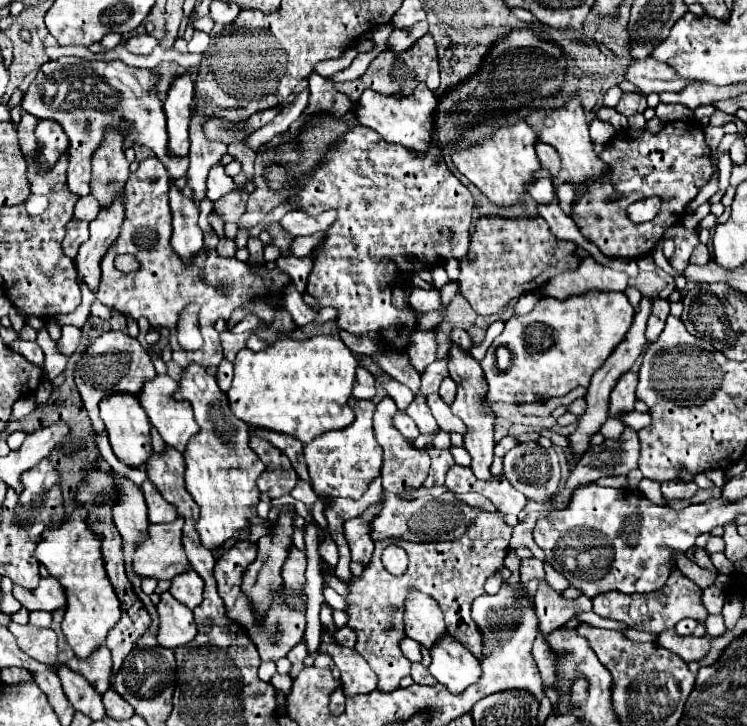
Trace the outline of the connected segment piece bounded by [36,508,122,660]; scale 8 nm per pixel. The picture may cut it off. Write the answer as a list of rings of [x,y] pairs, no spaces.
[[[76,508],[58,530],[44,532],[40,544],[36,546],[36,558],[40,564],[44,564],[64,586],[66,614],[62,620],[62,632],[74,650],[74,656],[80,660],[90,658],[104,644],[108,632],[122,616],[120,600],[114,594],[104,570],[104,560],[100,558],[100,540],[86,528],[84,514],[88,514],[84,508]]]

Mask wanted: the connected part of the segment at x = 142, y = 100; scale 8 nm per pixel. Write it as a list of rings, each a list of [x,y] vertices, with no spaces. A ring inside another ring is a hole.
[[[58,58],[42,64],[36,78],[32,80],[28,92],[22,98],[22,108],[36,118],[52,118],[56,120],[66,136],[70,138],[70,164],[68,164],[68,188],[76,196],[90,194],[88,178],[90,178],[90,156],[96,148],[96,142],[102,138],[104,126],[112,122],[118,126],[124,116],[130,124],[132,134],[126,138],[126,146],[142,144],[156,152],[162,164],[168,168],[170,178],[182,178],[188,168],[188,158],[172,156],[168,150],[168,130],[166,118],[162,110],[162,102],[158,100],[158,92],[152,86],[154,69],[130,67],[120,60],[114,62],[90,62],[84,58]],[[86,122],[90,122],[90,132],[84,134]]]

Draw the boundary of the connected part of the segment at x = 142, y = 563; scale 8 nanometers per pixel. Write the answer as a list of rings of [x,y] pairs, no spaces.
[[[176,518],[170,524],[150,524],[148,526],[148,540],[138,546],[136,554],[134,554],[134,572],[140,576],[154,576],[158,580],[166,580],[166,578],[174,578],[178,574],[182,574],[184,570],[190,568],[190,562],[184,554],[184,546],[182,546],[182,526],[184,526],[184,518]]]

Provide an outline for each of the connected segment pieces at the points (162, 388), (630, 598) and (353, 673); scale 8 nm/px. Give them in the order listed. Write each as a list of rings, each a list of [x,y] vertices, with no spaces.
[[[156,374],[154,380],[148,380],[142,386],[142,390],[140,390],[140,404],[146,410],[152,426],[160,432],[162,440],[166,444],[170,444],[172,448],[176,448],[176,450],[182,452],[186,448],[188,440],[198,434],[198,424],[194,422],[192,406],[188,406],[188,402],[184,402],[184,400],[176,400],[174,392],[178,392],[178,382],[172,380],[170,376],[166,376],[166,374],[164,376]]]
[[[678,568],[672,570],[666,592],[654,592],[654,594],[620,594],[620,592],[608,592],[600,594],[594,600],[594,612],[602,618],[620,620],[628,628],[634,630],[646,630],[650,634],[660,634],[664,630],[674,628],[684,618],[694,618],[698,622],[704,622],[708,616],[706,606],[702,604],[702,588],[696,586],[688,576],[684,576]]]
[[[322,630],[320,634],[320,648],[318,652],[328,654],[334,660],[334,666],[340,670],[340,680],[342,680],[342,688],[344,694],[360,694],[360,692],[372,692],[376,688],[374,678],[370,680],[370,676],[376,676],[372,672],[372,668],[368,666],[368,662],[354,650],[348,646],[340,646],[334,640],[334,634]]]

